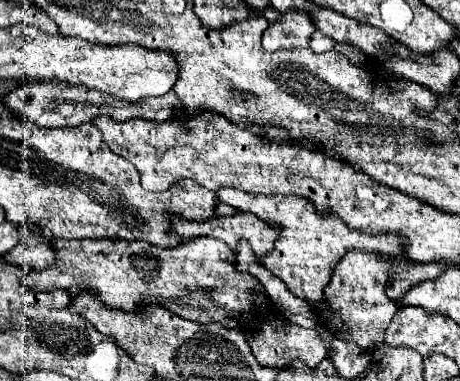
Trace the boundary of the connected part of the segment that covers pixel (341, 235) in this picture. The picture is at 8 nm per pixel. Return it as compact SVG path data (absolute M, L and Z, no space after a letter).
M220 188L218 198L220 198L220 202L234 206L238 212L254 214L256 218L264 220L266 224L278 228L280 234L276 238L274 248L258 262L266 270L270 270L274 276L278 276L294 296L298 296L310 304L318 304L318 300L322 300L322 292L324 292L326 284L330 282L334 268L340 264L340 260L346 256L348 250L376 252L376 254L388 256L390 264L394 264L396 256L404 256L406 240L402 240L390 232L386 232L386 234L384 232L382 234L356 232L356 230L348 228L342 220L338 220L338 216L334 216L332 212L322 214L314 208L314 204L310 204L310 200L304 200L300 196L278 196L278 194L264 196L264 194L242 192L238 188Z

